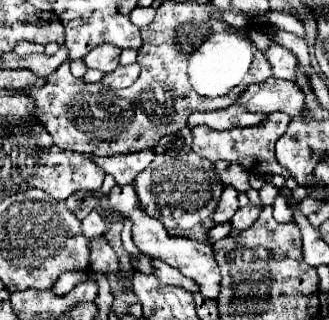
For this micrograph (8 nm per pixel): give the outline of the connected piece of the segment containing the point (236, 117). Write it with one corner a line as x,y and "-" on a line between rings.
240,105
226,107
226,109
220,109
220,111
194,111
192,113
193,118
191,116
188,118
188,127
208,125
216,131
226,131
226,129
232,129
232,127
250,127
250,125
256,125
264,119
264,115
250,113
250,111
242,109

